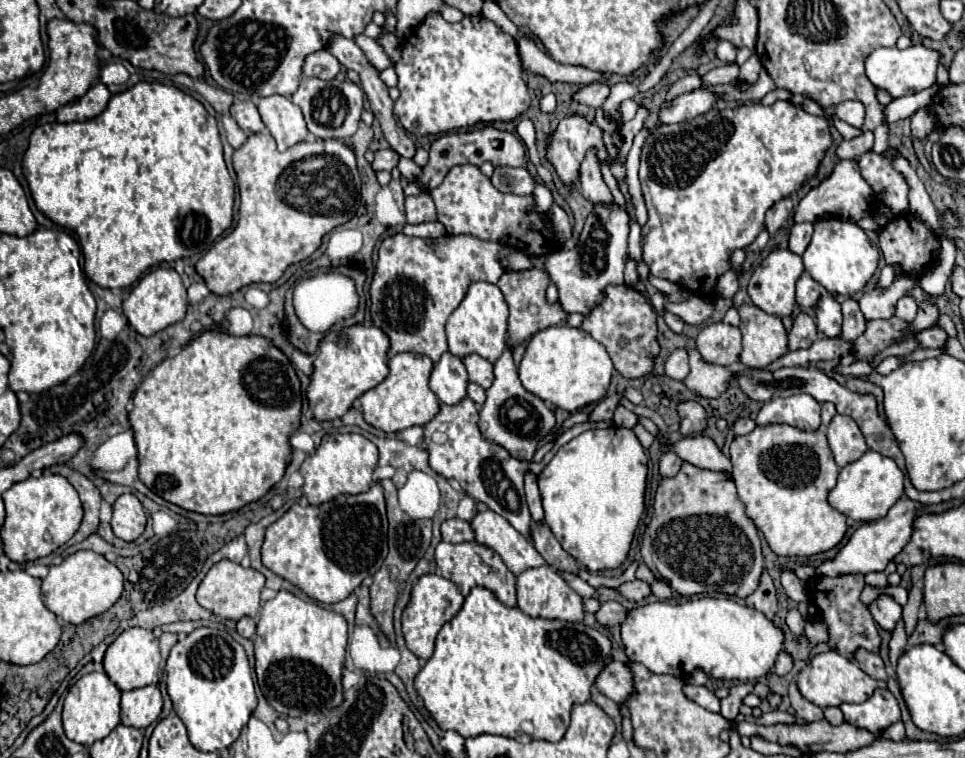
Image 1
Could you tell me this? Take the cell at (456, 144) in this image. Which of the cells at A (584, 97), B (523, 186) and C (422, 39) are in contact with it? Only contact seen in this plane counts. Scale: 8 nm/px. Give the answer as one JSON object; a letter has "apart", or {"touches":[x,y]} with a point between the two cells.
{"A":"apart","B":{"touches":[510,166]},"C":{"touches":[454,130]}}

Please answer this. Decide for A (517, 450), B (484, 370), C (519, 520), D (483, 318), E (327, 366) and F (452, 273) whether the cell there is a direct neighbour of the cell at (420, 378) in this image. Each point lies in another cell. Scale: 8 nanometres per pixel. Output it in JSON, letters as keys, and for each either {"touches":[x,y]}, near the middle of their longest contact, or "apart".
{"A":"apart","B":"apart","C":{"touches":[433,416]},"D":"apart","E":{"touches":[379,382]},"F":{"touches":[414,353]}}

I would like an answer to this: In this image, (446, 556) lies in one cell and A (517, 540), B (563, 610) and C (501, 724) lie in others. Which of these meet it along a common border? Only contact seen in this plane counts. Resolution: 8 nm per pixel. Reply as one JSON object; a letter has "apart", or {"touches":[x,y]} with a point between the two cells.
{"A":{"touches":[497,555]},"B":{"touches":[515,592]},"C":{"touches":[493,593]}}

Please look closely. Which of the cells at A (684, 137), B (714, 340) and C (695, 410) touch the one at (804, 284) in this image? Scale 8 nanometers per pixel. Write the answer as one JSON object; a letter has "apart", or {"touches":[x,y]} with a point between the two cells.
{"A":"apart","B":"apart","C":"apart"}

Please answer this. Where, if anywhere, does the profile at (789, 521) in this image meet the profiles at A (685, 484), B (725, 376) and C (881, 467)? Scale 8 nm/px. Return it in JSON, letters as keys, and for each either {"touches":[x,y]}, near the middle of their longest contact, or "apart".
{"A":{"touches":[744,508]},"B":"apart","C":{"touches":[829,503]}}

